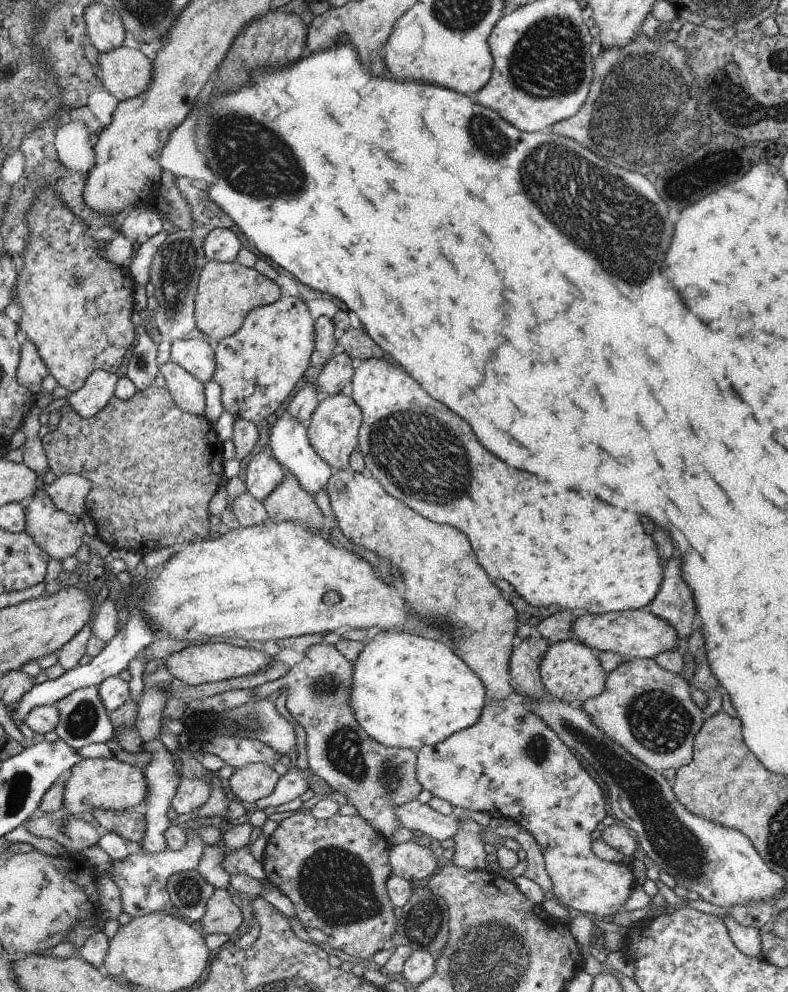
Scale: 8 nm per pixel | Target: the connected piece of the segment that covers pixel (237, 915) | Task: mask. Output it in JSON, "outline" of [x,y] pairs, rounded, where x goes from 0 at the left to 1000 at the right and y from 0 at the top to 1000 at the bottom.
{"outline":[[[270,897],[253,933],[265,944],[286,942],[291,946],[306,931],[308,931],[308,917],[296,911],[296,905],[288,901],[288,897]]]}

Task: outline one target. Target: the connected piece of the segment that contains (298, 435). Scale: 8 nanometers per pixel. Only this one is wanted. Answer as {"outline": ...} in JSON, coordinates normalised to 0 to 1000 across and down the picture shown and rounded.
{"outline":[[[354,415],[354,419],[349,417],[346,427],[341,427],[341,456],[349,462],[349,466],[362,476],[372,478],[372,482],[377,482],[382,492],[395,498],[400,498],[405,492],[412,492],[412,486],[418,484],[418,480],[423,476],[392,450],[390,429],[385,425],[379,425],[377,421],[372,421],[367,415]]]}

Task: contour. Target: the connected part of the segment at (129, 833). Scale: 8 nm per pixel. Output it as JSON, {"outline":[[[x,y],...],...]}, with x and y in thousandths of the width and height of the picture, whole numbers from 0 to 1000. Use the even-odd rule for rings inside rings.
{"outline":[[[118,815],[113,817],[113,821],[121,825],[121,829],[133,835],[138,841],[151,843],[159,849],[171,849],[176,851],[179,843],[181,843],[181,833],[184,833],[184,825],[179,821],[174,821],[171,817],[154,817],[154,819],[143,819],[143,817],[126,817]]]}

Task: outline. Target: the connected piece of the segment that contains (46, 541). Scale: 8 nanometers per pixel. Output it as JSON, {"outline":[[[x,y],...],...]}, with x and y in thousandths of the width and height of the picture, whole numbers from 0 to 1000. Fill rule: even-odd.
{"outline":[[[52,494],[32,512],[32,536],[57,554],[62,565],[72,563],[80,567],[82,560],[90,560],[105,548],[103,540],[108,540],[108,530],[103,522],[70,514],[57,494]]]}

